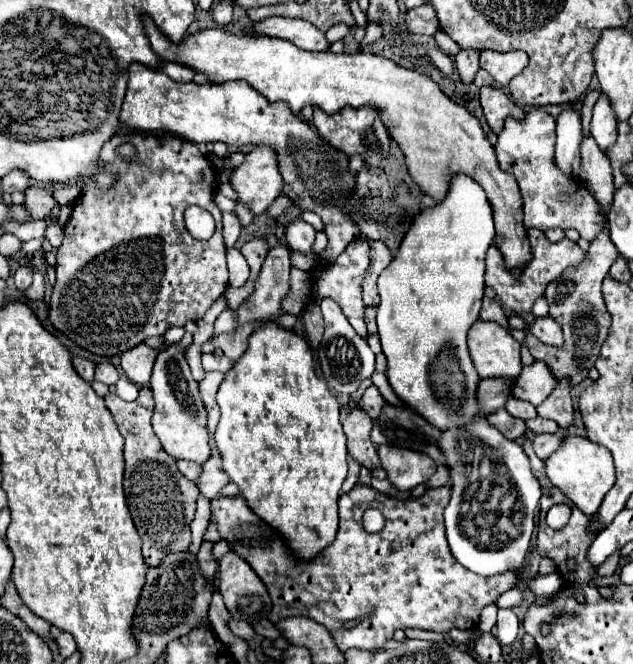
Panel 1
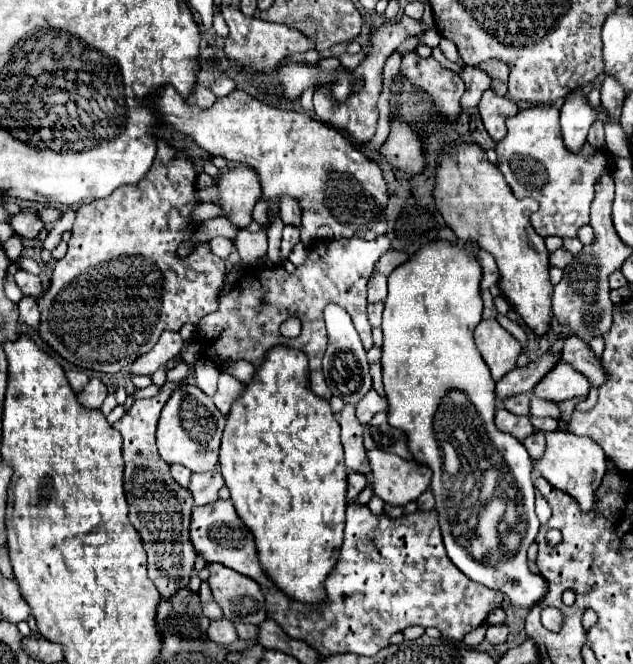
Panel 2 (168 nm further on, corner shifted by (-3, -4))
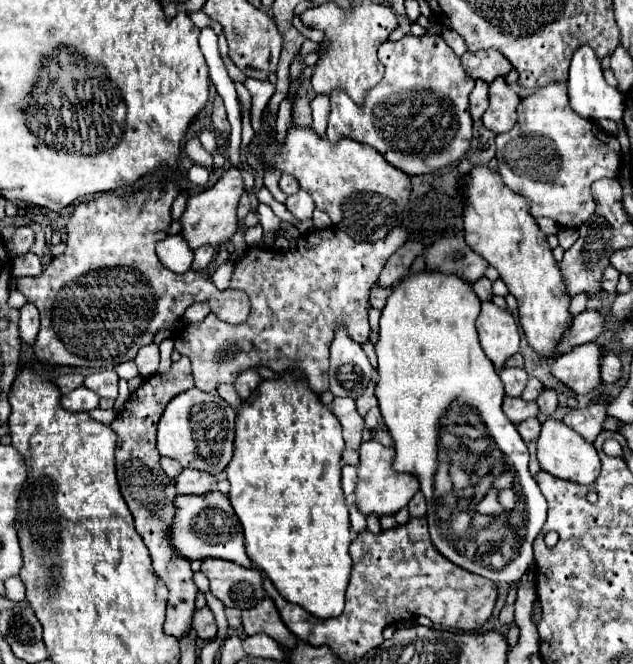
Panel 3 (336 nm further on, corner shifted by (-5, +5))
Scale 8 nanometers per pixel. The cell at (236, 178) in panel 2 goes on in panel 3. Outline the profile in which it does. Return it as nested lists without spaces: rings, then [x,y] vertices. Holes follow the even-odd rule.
[[[230,168],[224,172],[224,176],[208,190],[188,198],[186,210],[180,216],[180,236],[188,242],[192,250],[210,244],[212,248],[218,248],[222,242],[230,240],[232,234],[236,232],[236,206],[240,196],[244,194],[244,184],[242,184],[242,174],[236,168]]]

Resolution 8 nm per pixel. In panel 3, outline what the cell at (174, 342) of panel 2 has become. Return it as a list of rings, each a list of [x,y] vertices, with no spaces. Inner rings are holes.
[[[150,344],[150,346],[142,348],[142,352],[138,352],[138,356],[134,358],[134,364],[138,366],[138,374],[142,378],[148,378],[154,372],[158,372],[158,362],[160,362],[158,344]]]

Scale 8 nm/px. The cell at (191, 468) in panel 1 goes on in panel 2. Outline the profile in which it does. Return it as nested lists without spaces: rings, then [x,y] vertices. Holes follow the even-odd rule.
[[[172,465],[172,477],[174,477],[182,487],[188,487],[190,475],[192,475],[192,471],[186,469],[184,465]]]

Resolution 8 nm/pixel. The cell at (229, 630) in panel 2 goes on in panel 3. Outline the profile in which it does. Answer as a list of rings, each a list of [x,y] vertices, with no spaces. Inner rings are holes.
[[[208,606],[196,610],[192,616],[192,628],[200,640],[214,640],[216,638],[216,620]]]

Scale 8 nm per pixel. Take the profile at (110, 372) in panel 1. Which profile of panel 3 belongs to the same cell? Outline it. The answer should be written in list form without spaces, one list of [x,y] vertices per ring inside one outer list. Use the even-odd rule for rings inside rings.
[[[80,386],[60,398],[60,406],[68,412],[90,412],[90,410],[98,408],[98,402],[100,402],[98,394],[84,386]]]

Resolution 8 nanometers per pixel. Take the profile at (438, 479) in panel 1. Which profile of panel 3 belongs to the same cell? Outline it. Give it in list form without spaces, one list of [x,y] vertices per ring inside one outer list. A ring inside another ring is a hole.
[[[418,492],[418,494],[408,502],[408,512],[410,512],[410,518],[422,518],[422,516],[426,514],[426,502],[424,502],[422,492]]]

